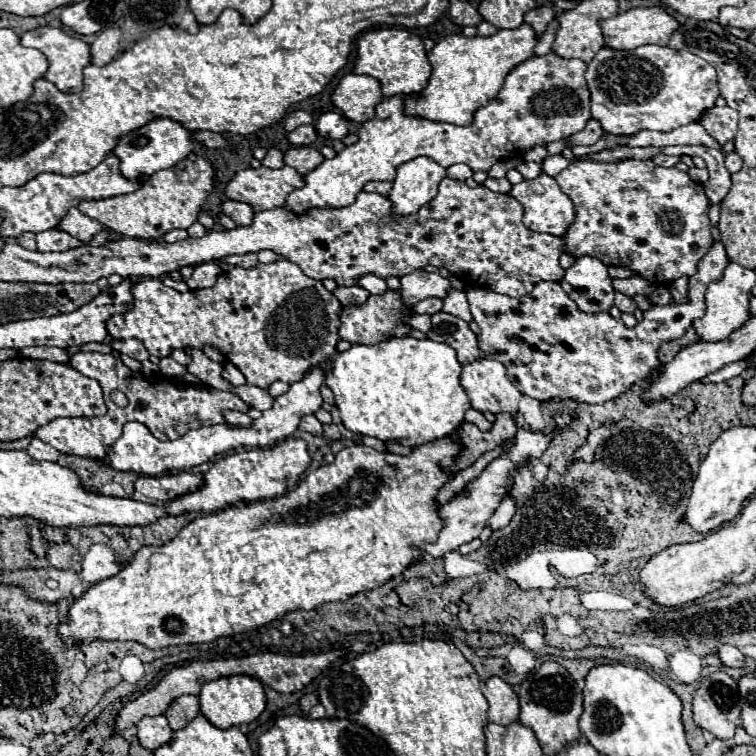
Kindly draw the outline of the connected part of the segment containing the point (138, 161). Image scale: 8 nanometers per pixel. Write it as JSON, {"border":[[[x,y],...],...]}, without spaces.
{"border":[[[158,118],[148,122],[146,126],[132,130],[124,136],[118,138],[118,144],[114,146],[112,154],[120,160],[120,174],[128,180],[148,180],[154,172],[166,170],[186,158],[194,150],[194,142],[190,142],[190,134],[182,124],[168,120],[168,118]]]}

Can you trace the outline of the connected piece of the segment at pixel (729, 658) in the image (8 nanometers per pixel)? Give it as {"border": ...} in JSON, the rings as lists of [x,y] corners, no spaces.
{"border":[[[722,646],[718,650],[718,658],[722,660],[724,666],[730,666],[730,668],[744,668],[746,666],[746,662],[744,662],[746,656],[734,646]]]}

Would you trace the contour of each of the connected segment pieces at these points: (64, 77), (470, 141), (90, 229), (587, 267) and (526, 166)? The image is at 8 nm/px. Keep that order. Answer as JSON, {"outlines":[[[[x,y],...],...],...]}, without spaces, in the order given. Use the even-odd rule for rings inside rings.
{"outlines":[[[[40,26],[36,30],[30,30],[26,34],[22,34],[20,38],[22,46],[30,46],[40,50],[46,58],[48,58],[48,72],[44,74],[46,80],[50,80],[52,84],[56,84],[56,88],[60,92],[80,92],[82,90],[82,70],[90,64],[90,46],[86,42],[82,42],[78,36],[66,34],[60,28],[50,28],[50,26]]],[[[554,52],[532,56],[510,70],[498,96],[480,108],[466,128],[406,116],[402,112],[404,96],[386,98],[376,104],[374,118],[360,124],[358,142],[308,172],[304,186],[288,196],[286,208],[294,214],[306,214],[314,208],[350,206],[366,182],[392,182],[396,168],[418,156],[428,156],[444,168],[462,162],[474,172],[488,172],[498,160],[520,158],[532,146],[546,146],[548,142],[568,138],[584,130],[590,120],[590,92],[584,72],[586,64],[582,60],[560,58]]],[[[70,208],[68,214],[62,218],[62,222],[58,224],[58,228],[66,230],[70,236],[78,238],[80,242],[90,242],[94,234],[102,230],[102,224],[98,220],[84,216],[78,208]]],[[[590,256],[578,258],[560,280],[562,290],[586,314],[608,312],[614,306],[614,288],[608,268]]],[[[520,162],[517,170],[522,174],[522,176],[524,176],[524,178],[526,178],[526,180],[536,178],[536,176],[542,174],[542,166],[536,164],[536,162]]]]}

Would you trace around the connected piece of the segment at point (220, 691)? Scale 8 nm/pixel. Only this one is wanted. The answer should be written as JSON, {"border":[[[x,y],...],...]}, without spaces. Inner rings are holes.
{"border":[[[226,676],[206,682],[200,690],[198,700],[200,700],[202,716],[206,716],[206,720],[216,728],[232,728],[232,726],[248,724],[256,720],[266,708],[266,696],[262,684],[250,676]]]}

